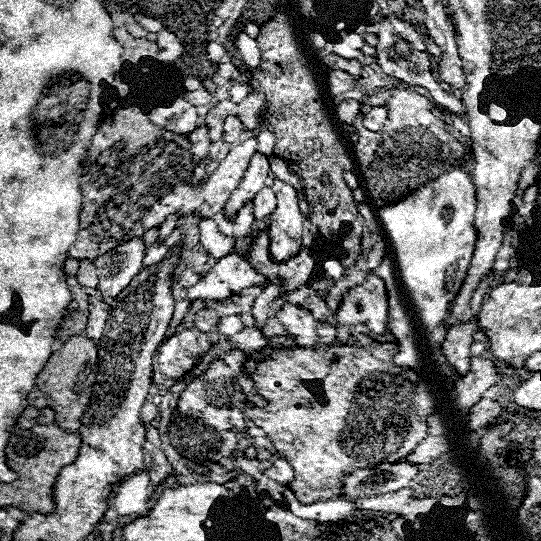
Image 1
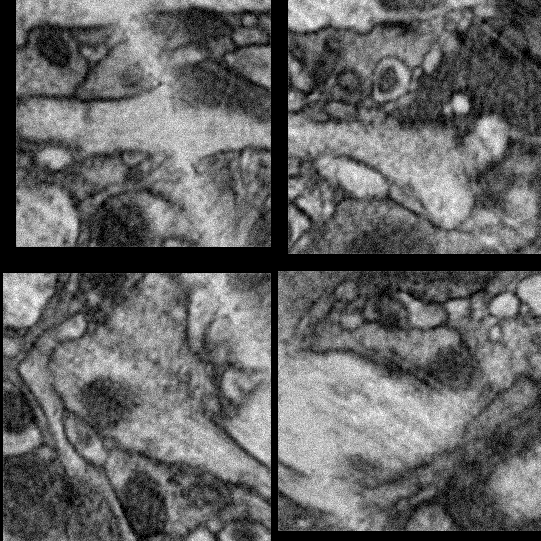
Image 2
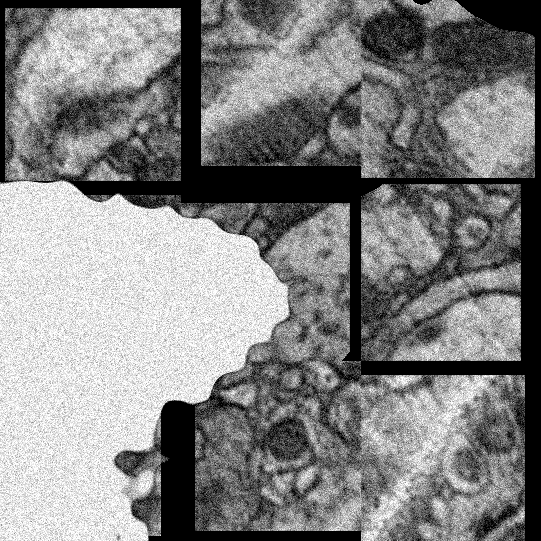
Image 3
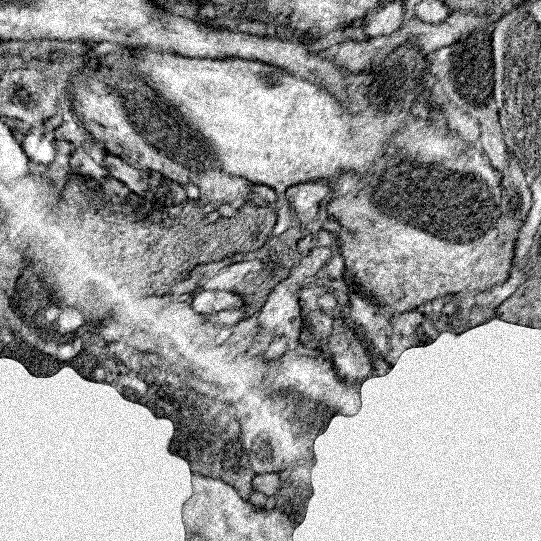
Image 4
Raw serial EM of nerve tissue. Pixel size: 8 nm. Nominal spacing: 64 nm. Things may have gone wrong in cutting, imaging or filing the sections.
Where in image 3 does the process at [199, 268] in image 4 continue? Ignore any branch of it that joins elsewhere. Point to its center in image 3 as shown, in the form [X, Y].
[255, 457]

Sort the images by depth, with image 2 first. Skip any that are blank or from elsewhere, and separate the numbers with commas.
2, 3, 4, 1

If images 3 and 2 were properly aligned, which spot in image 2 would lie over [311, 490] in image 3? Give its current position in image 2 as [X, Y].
[293, 175]

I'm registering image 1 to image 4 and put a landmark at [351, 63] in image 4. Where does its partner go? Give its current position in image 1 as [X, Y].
[449, 346]

